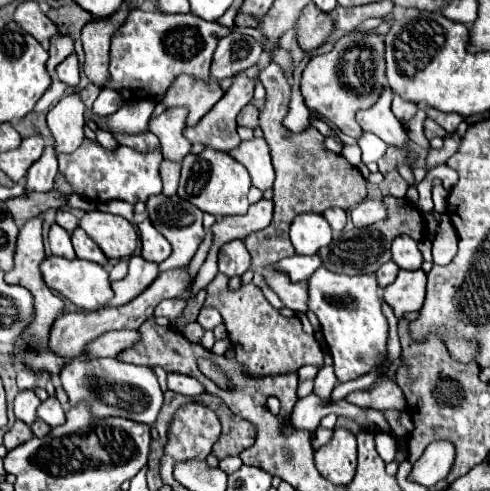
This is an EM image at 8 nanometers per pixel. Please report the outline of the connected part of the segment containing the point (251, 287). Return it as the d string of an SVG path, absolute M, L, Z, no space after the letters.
M218 273L214 281L206 287L208 297L204 307L214 307L222 313L228 337L238 353L238 363L246 375L254 379L262 379L268 375L282 375L298 371L302 365L324 365L324 353L318 341L312 335L302 331L302 323L298 317L282 317L278 309L274 309L260 287L254 283L242 285L238 291L230 291L226 287L226 275Z

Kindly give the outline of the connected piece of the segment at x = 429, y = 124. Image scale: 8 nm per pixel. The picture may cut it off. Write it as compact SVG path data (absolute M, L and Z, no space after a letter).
M426 119L424 121L424 133L426 133L426 137L428 139L432 139L432 137L446 137L448 135L448 131L444 131L444 127L440 127L436 121L432 121L432 119Z

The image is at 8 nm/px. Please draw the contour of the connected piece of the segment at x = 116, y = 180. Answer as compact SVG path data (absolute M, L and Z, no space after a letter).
M84 139L82 145L68 155L60 155L60 173L66 179L66 183L78 193L80 197L86 197L94 203L104 203L112 199L122 199L126 203L136 205L138 201L146 201L148 197L162 191L158 165L162 161L162 149L156 147L148 153L140 153L132 147L118 145L114 149L104 149L98 141Z

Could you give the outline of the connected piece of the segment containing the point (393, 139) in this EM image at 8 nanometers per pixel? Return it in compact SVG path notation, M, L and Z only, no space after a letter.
M384 87L378 101L364 111L356 113L356 121L364 131L370 131L384 139L392 147L406 147L408 135L404 131L404 125L396 119L396 115L390 109L392 105L392 89Z

